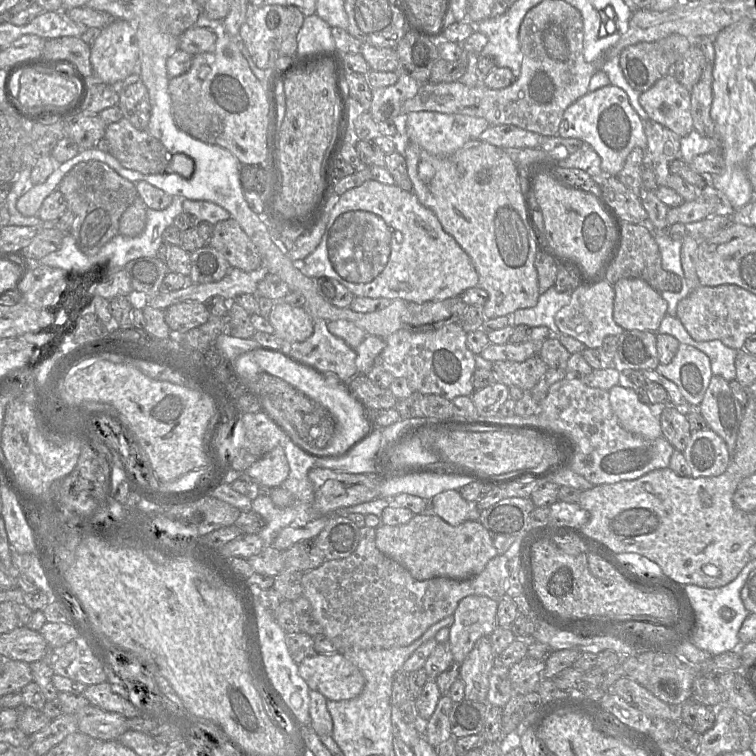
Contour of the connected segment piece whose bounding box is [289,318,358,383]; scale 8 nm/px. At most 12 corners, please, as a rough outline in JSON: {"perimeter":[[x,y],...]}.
{"perimeter":[[314,318],[313,334],[289,356],[348,383],[356,351]]}

